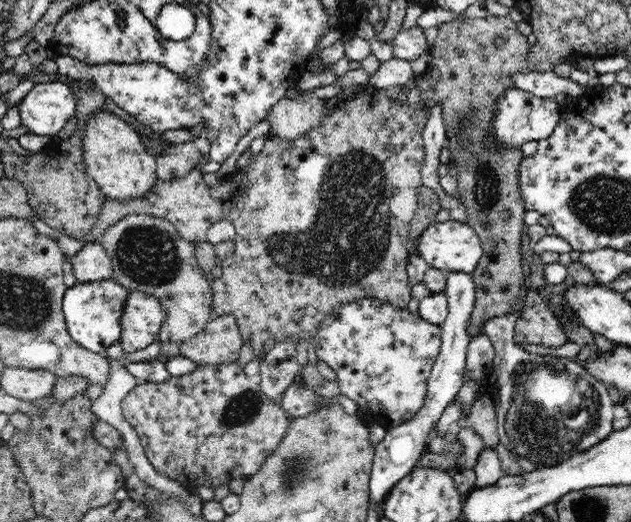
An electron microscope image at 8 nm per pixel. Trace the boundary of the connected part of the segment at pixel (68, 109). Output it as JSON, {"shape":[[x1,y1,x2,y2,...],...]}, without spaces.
{"shape":[[60,81,34,84,19,103,21,125,28,127,30,133,51,137,54,137,68,123,68,119,75,115,75,109,76,96,74,96,74,92,68,84]]}

